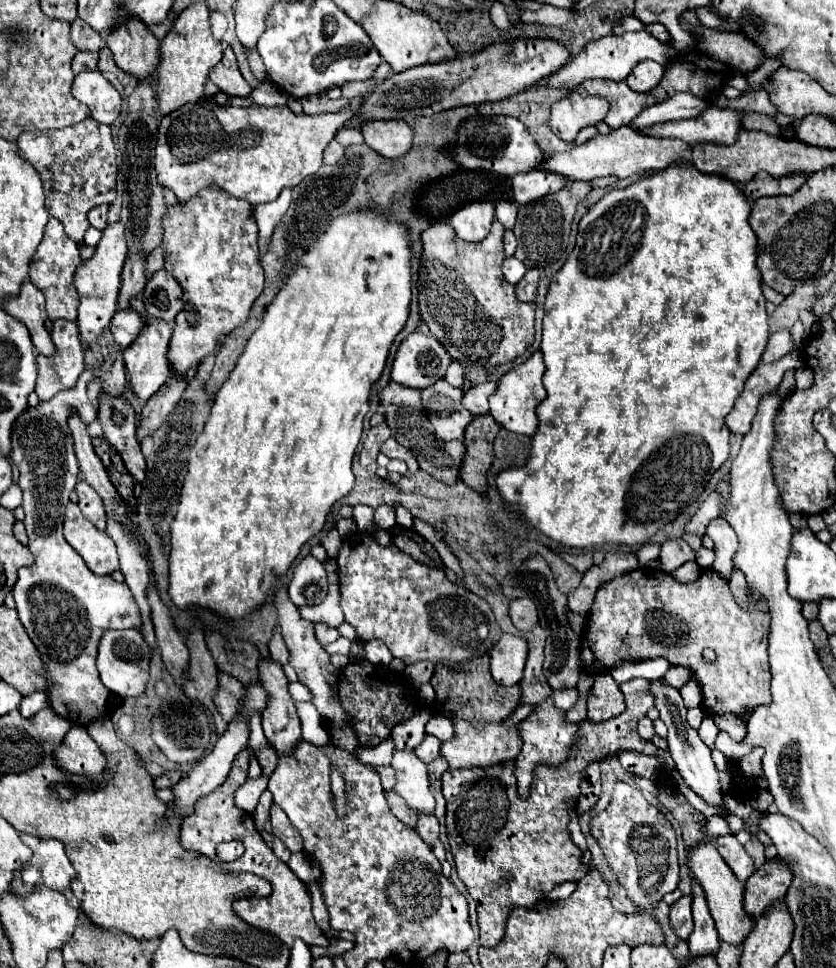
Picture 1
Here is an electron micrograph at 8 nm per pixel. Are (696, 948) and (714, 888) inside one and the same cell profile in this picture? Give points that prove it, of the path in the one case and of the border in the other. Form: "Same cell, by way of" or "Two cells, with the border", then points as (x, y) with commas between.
Two cells, with the border (693, 878), (695, 878), (700, 883), (702, 890), (705, 890), (706, 902), (708, 903), (710, 914), (713, 916), (719, 934), (720, 942)

